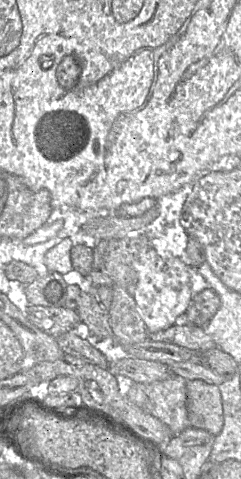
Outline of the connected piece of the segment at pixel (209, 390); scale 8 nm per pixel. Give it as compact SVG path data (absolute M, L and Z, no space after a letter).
M196 379L187 381L186 390L190 427L203 429L217 436L224 425L219 387Z

